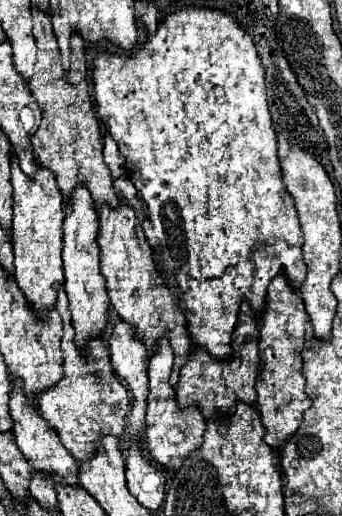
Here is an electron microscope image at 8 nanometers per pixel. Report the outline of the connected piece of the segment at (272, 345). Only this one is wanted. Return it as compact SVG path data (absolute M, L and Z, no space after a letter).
M280 272L268 286L266 304L260 314L260 370L256 378L258 392L258 412L262 416L262 424L266 426L264 440L272 448L280 448L284 440L290 438L300 426L302 412L310 406L310 398L306 396L306 382L302 376L302 348L308 314L304 310L304 302L300 294L290 286L288 276Z

